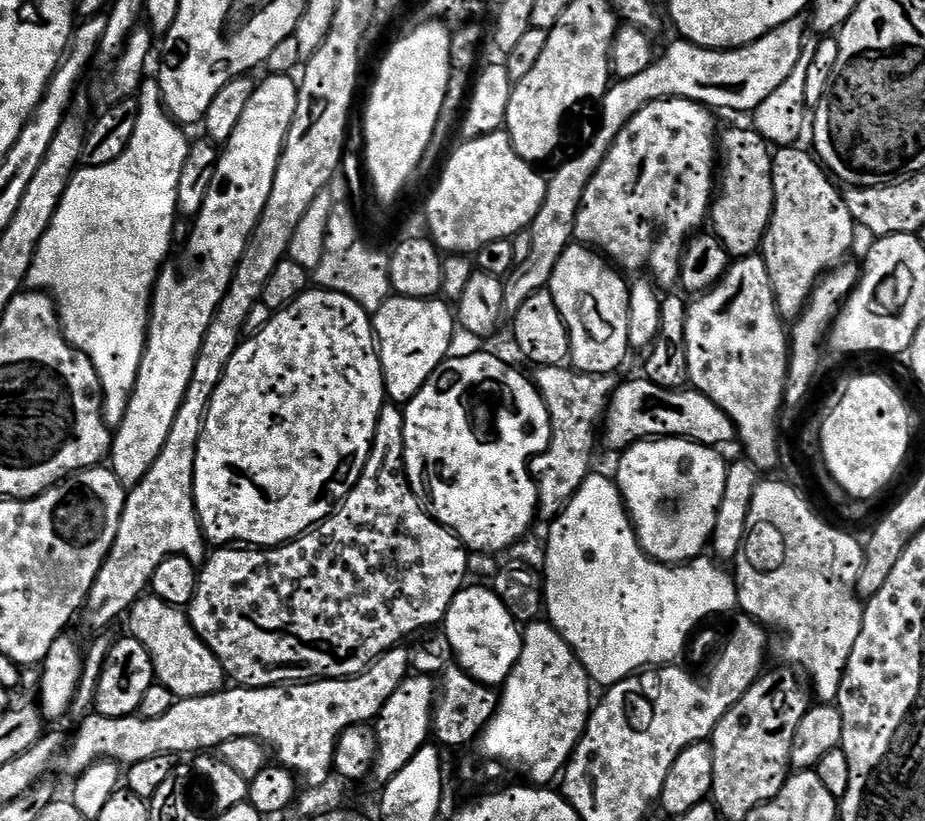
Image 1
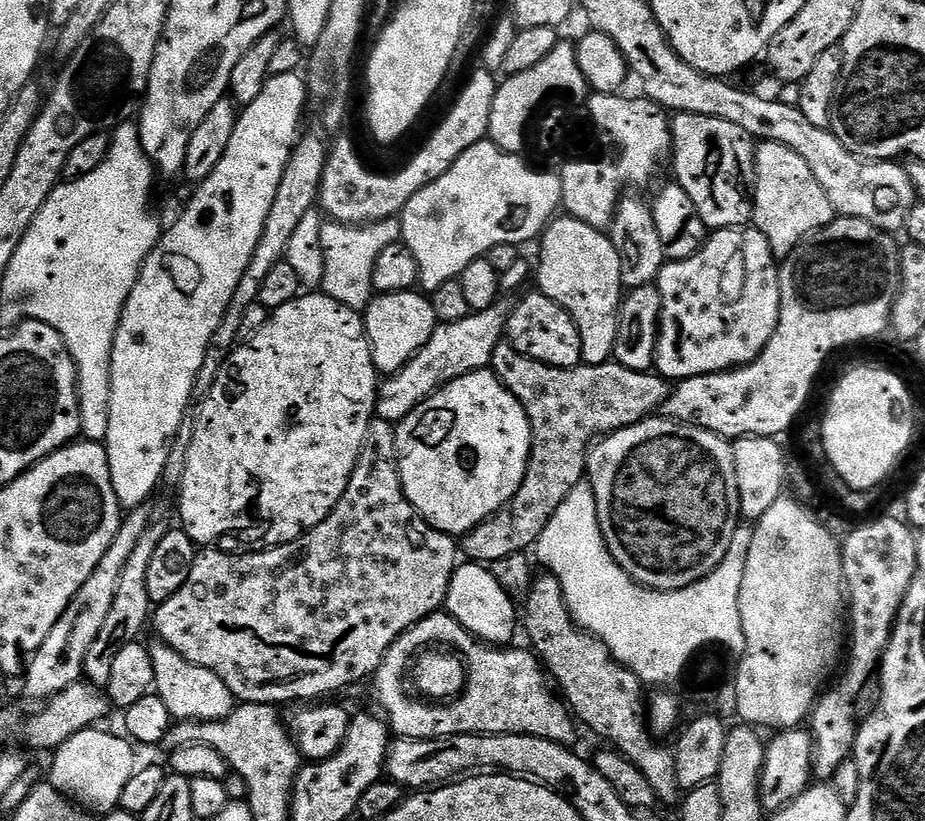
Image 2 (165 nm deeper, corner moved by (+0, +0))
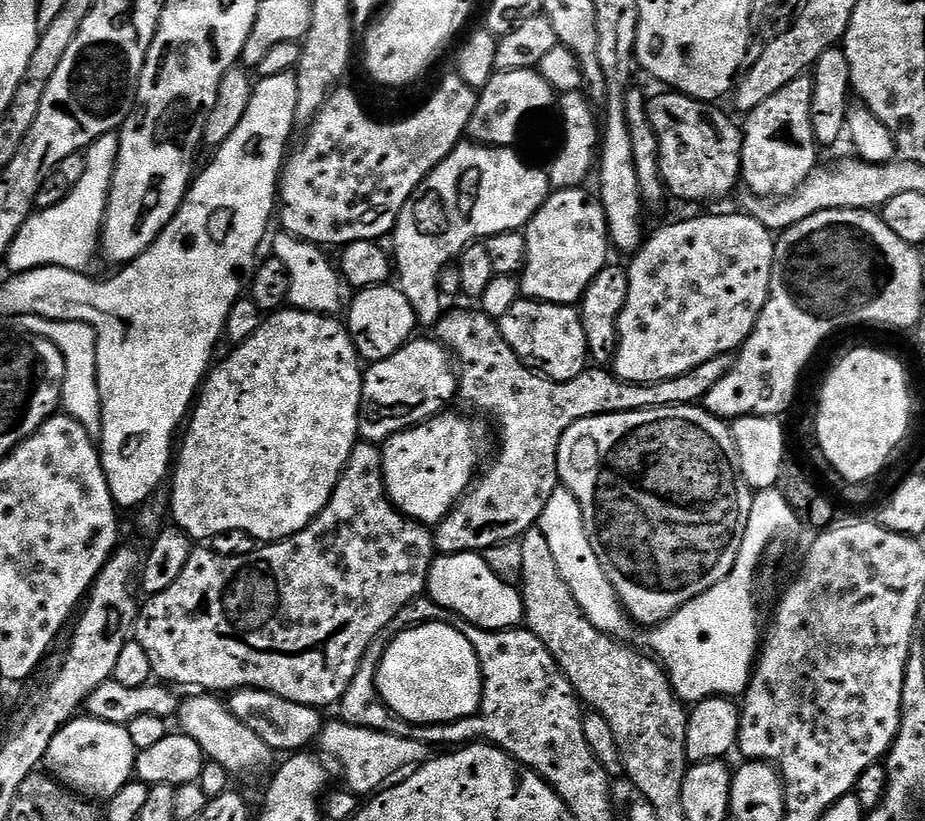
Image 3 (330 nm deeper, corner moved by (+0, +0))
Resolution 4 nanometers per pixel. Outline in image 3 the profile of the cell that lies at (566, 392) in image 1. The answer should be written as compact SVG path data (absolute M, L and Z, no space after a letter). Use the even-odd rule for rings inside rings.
M456 308L453 312L445 311L440 321L434 325L435 339L439 340L454 357L458 369L458 396L465 400L476 412L489 416L500 431L500 457L488 468L484 477L473 483L471 489L460 497L455 508L435 525L434 548L445 556L462 554L463 552L483 553L490 546L504 544L507 540L519 541L520 537L531 528L537 527L542 518L542 510L546 510L546 502L550 502L550 494L560 484L558 474L558 446L562 442L562 434L574 426L574 422L582 422L582 418L605 416L611 412L641 412L651 408L677 408L678 406L699 405L726 374L730 374L734 360L731 355L712 358L704 362L694 371L673 380L663 380L658 384L630 384L620 380L615 371L596 366L578 374L570 382L554 382L533 372L514 354L514 350L506 342L499 323L481 310L471 312L468 308Z

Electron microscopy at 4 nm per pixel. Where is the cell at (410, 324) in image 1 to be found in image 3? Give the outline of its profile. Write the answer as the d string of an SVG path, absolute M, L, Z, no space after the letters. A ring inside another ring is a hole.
M391 283L373 288L362 288L355 293L352 305L348 308L346 327L352 335L354 346L360 352L360 359L364 362L375 362L390 358L408 341L413 339L418 321L414 314L414 306L410 306L410 298L402 294L399 286Z

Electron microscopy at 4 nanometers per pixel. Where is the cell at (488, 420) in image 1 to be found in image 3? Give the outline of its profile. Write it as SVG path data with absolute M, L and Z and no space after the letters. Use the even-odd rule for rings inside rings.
M448 415L433 416L425 424L407 428L382 448L384 485L393 506L409 520L425 526L439 524L456 507L460 497L471 489L480 464L475 426L464 416Z

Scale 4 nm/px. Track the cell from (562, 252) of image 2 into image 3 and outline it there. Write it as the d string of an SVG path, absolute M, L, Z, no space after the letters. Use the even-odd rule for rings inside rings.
M583 187L553 191L540 209L530 217L523 229L528 262L519 277L519 282L520 291L527 299L544 300L547 304L579 305L590 282L594 282L596 275L609 263L610 241L604 208L593 193L591 196L590 193L584 191Z

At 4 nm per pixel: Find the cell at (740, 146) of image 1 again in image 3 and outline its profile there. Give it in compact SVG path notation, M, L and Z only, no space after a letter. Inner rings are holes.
M661 91L661 96L652 96L648 101L648 117L654 126L660 151L660 173L665 189L680 200L720 200L735 190L741 183L740 155L742 154L742 128L712 102L695 100L680 92Z

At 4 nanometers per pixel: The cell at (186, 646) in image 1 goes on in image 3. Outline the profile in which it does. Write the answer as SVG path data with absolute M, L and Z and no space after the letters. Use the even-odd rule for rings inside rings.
M192 694L189 700L185 699L178 709L179 731L194 738L198 746L202 746L205 757L218 766L226 766L226 770L233 776L244 776L247 772L260 772L263 768L271 769L274 749L266 746L250 726L242 726L238 718L234 718L227 703L216 694Z

